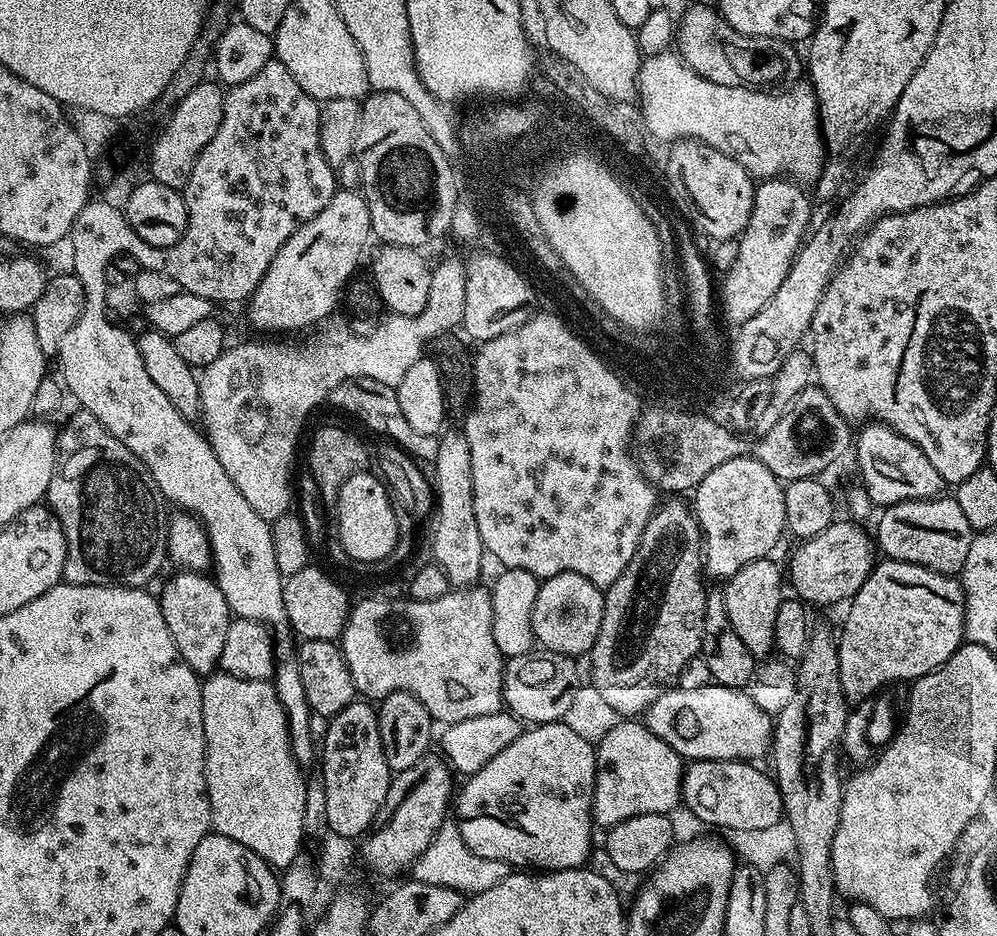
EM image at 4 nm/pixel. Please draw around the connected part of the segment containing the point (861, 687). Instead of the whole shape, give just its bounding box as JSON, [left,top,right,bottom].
[838,559,964,704]

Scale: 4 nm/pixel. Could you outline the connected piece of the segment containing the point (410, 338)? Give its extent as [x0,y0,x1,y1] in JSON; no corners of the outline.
[198,260,467,522]

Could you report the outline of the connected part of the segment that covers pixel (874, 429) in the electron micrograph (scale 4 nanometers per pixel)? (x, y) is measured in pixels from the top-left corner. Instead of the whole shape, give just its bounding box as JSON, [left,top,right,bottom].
[854,422,945,506]

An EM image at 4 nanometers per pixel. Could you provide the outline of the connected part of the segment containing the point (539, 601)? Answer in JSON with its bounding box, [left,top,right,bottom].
[532,572,604,658]

